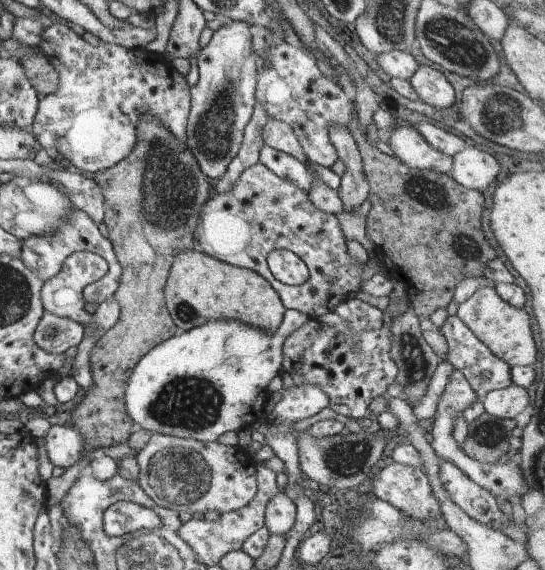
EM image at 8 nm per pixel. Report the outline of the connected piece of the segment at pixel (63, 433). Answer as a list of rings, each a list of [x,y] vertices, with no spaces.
[[[69,424],[52,425],[44,439],[47,457],[54,466],[70,468],[86,453],[82,435]]]

